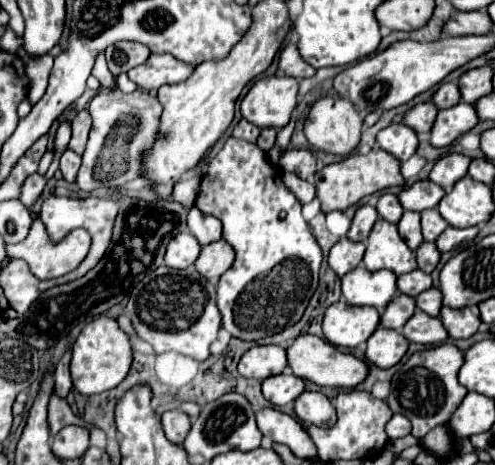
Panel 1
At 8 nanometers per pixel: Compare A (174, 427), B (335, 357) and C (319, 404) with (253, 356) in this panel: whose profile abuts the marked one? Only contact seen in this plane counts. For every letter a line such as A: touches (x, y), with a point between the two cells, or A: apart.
A: apart
B: touches (286, 359)
C: apart

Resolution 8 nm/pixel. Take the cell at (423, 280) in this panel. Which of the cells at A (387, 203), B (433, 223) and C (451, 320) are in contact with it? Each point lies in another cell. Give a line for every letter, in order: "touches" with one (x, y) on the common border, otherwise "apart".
A: apart
B: apart
C: apart

